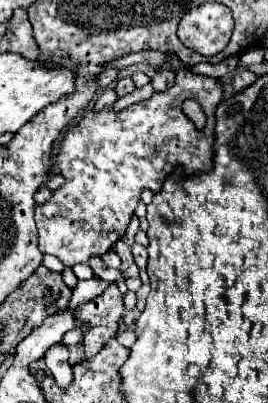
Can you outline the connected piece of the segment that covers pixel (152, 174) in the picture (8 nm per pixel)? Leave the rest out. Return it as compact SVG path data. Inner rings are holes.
M177 69L175 75L175 85L163 93L155 93L149 101L131 105L119 113L113 109L103 109L101 113L89 111L67 131L57 153L65 185L53 193L49 203L35 209L41 253L51 253L69 267L87 263L91 255L103 255L123 239L145 187L159 191L175 165L183 165L187 175L213 167L211 143L221 85L211 77L193 75L189 69ZM185 99L195 99L203 107L207 115L203 131L183 115L181 103Z

